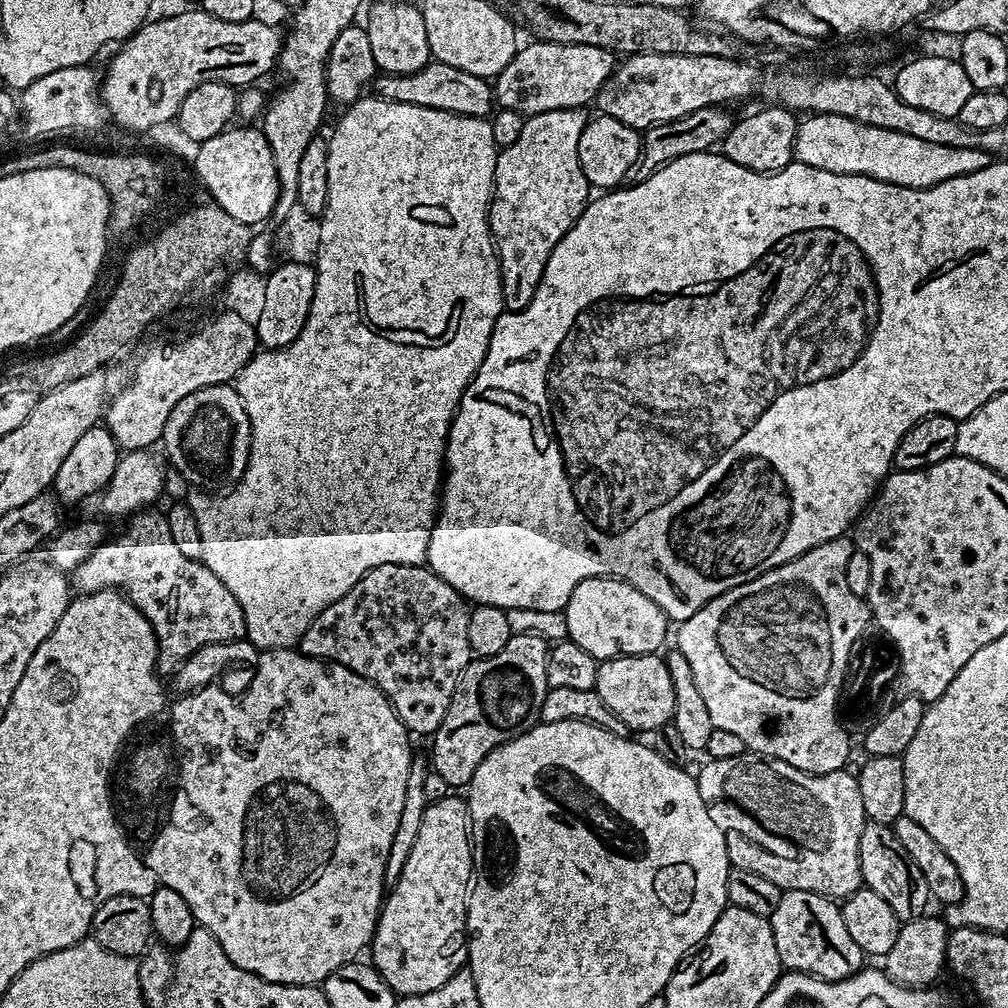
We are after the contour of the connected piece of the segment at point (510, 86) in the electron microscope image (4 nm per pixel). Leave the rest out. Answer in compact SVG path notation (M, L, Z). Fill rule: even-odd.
M529 41L494 78L494 100L508 112L524 112L525 117L563 108L584 108L593 103L597 90L615 70L618 56L600 42L592 45Z

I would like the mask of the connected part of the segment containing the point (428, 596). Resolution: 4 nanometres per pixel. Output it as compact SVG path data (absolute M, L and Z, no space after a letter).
M383 564L377 568L371 568L350 591L342 594L342 598L338 598L338 602L334 602L321 616L314 618L310 630L306 630L306 634L300 639L298 648L299 651L304 652L307 656L319 656L335 660L336 663L342 666L353 668L359 676L365 676L369 682L377 684L386 693L388 700L401 718L405 716L425 716L426 714L442 717L446 714L446 706L450 706L450 698L454 694L456 685L461 683L463 676L460 675L467 670L468 663L473 663L474 660L470 637L466 635L469 611L469 601L460 596L458 590L454 590L454 586L447 584L431 568L419 564Z

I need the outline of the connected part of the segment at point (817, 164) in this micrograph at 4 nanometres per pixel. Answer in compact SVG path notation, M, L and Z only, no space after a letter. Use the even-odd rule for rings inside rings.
M812 114L799 121L796 130L794 156L799 163L814 166L818 170L869 176L907 188L929 188L938 182L958 178L962 174L974 174L974 170L982 170L990 162L989 153L981 151L980 148L938 146L938 142L922 142L922 138L914 138L910 134L898 134L894 130L870 126L845 116L826 116L823 114Z

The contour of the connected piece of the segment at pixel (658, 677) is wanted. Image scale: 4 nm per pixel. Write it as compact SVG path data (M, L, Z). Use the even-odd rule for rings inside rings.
M649 654L646 656L616 656L612 660L603 661L600 664L600 669L598 670L598 678L596 679L596 686L594 689L595 695L600 695L600 700L625 724L628 728L633 728L636 732L652 732L655 728L660 728L664 723L671 721L676 715L676 695L674 694L674 674L670 669L667 668L665 661L661 659L659 655Z

